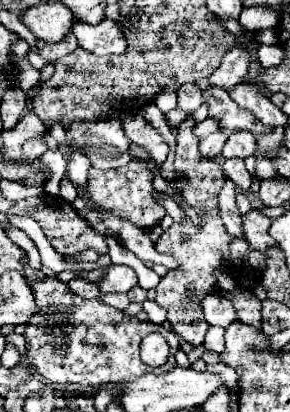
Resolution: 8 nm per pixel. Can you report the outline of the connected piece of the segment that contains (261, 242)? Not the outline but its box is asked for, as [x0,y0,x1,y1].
[242,210,274,250]

